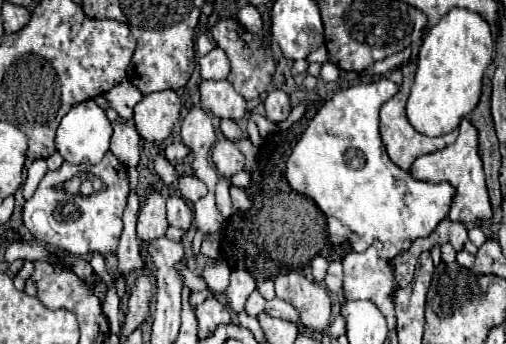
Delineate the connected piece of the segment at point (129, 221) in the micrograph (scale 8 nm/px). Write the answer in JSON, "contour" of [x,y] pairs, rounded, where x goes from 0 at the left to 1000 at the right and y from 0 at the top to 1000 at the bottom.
{"contour":[[[259,561],[255,584],[251,584],[251,608],[243,619],[243,672],[229,727],[231,794],[235,799],[283,782],[283,753],[275,741],[271,677],[267,677],[271,619],[275,619],[275,578],[271,578],[271,561]]]}

